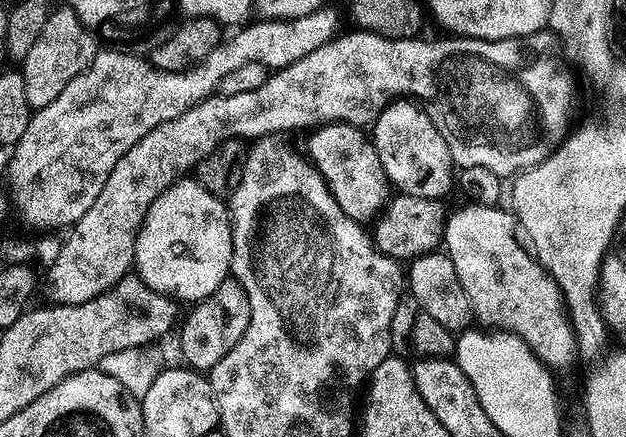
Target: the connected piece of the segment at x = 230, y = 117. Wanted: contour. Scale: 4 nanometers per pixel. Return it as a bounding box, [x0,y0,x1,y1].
[41,28,575,306]

